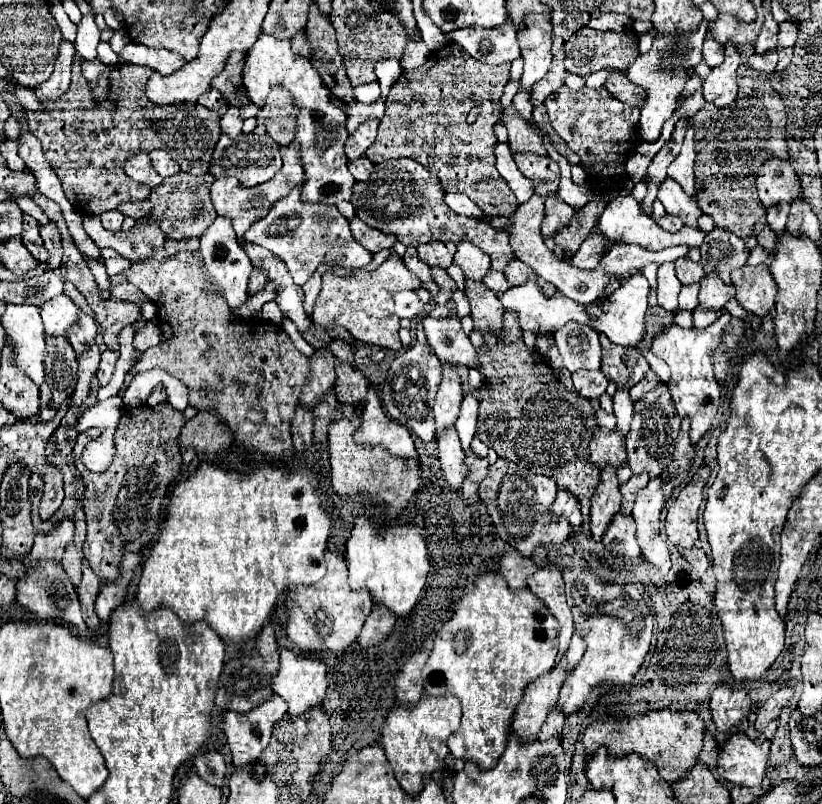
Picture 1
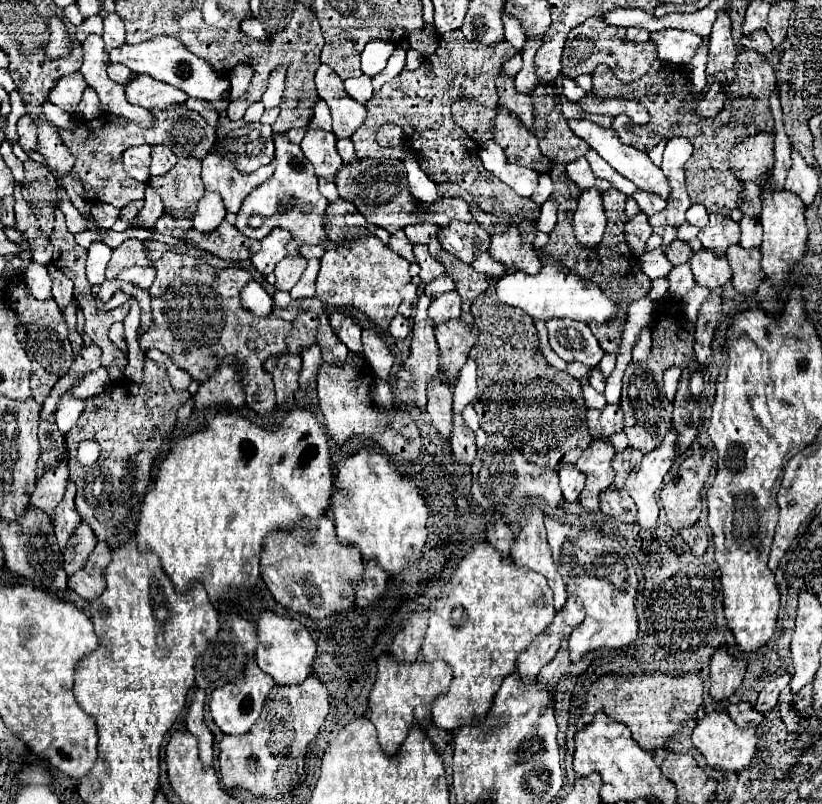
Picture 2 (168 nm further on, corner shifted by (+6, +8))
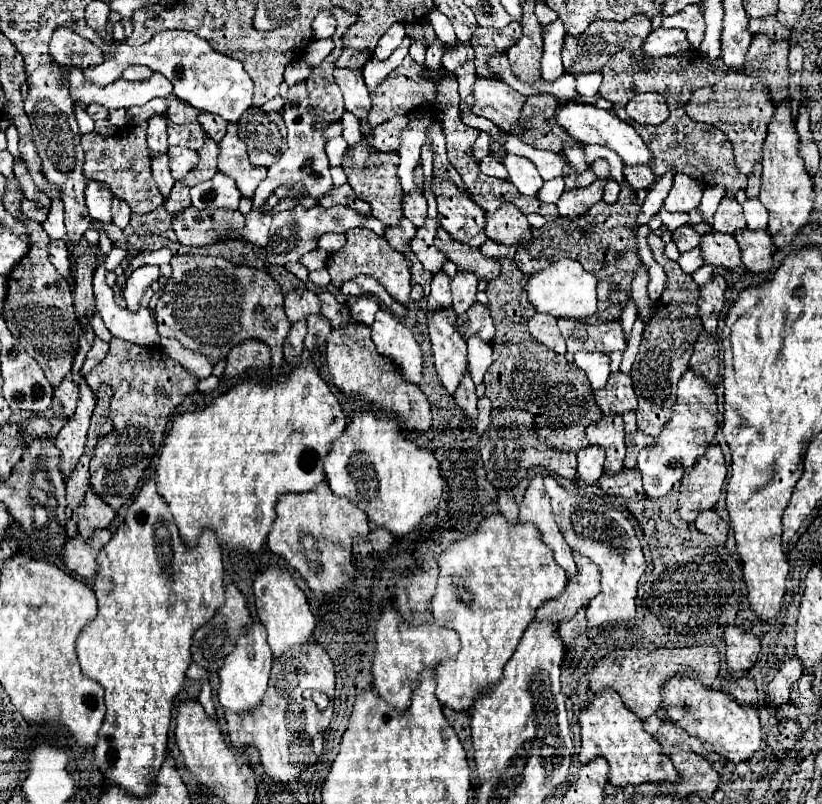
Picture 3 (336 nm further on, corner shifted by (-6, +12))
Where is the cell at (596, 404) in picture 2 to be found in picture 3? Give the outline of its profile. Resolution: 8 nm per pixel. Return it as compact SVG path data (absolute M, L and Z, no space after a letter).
M575 353L575 365L581 367L587 375L587 379L591 381L591 387L597 391L597 389L603 389L607 379L609 379L609 355L603 355L603 353Z

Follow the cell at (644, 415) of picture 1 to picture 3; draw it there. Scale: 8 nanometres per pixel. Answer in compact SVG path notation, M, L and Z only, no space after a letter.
M649 233L647 243L653 251L655 261L665 269L667 283L665 283L661 297L655 301L655 311L653 311L651 321L643 333L637 359L631 369L631 377L633 377L633 387L635 387L635 393L639 399L637 427L639 427L639 431L643 431L647 435L659 435L665 421L673 413L677 381L689 369L693 343L695 343L697 335L703 331L703 325L697 315L699 285L689 275L685 275L675 261L665 257L665 253L663 253L665 243L661 241L659 235Z

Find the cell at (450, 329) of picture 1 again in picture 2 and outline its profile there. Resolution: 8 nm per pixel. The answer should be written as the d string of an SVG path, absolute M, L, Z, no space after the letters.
M457 291L445 293L429 305L429 319L433 321L433 325L459 319L459 315L461 315L461 297Z

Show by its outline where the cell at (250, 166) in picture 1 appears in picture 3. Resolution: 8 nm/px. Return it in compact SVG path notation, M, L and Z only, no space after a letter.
M251 107L237 125L253 165L269 167L285 151L285 123L281 113L265 113L259 107Z

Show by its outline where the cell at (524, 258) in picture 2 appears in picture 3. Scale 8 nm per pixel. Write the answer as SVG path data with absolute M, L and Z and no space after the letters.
M501 205L501 209L487 213L485 235L505 245L523 245L531 241L529 221L515 205Z

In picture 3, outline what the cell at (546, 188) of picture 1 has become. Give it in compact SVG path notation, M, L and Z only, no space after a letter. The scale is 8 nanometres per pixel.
M477 77L473 85L473 97L475 103L471 111L477 117L485 117L493 121L503 131L519 129L517 121L521 115L521 107L525 103L525 97L521 93L517 93L503 81Z

